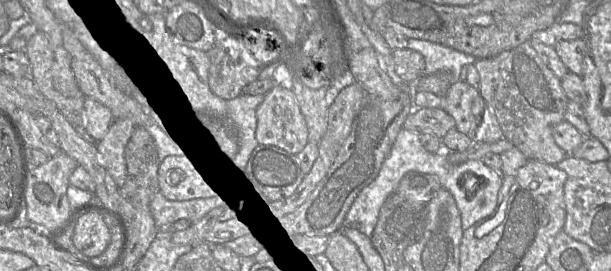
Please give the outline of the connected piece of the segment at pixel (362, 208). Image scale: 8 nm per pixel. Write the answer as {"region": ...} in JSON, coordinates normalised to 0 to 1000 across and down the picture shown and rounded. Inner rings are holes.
{"region":[[[663,472],[655,480],[620,642],[591,701],[574,756],[563,834],[576,834],[606,878],[615,838],[624,768],[640,731],[656,661],[668,635],[704,642],[717,657],[723,690],[732,697],[746,742],[755,786],[758,849],[769,841],[787,808],[797,804],[810,779],[823,646],[799,616],[789,590],[766,590],[750,609],[740,609],[733,594],[733,568],[740,557],[725,550],[715,565],[704,565],[689,531],[686,498]]]}

